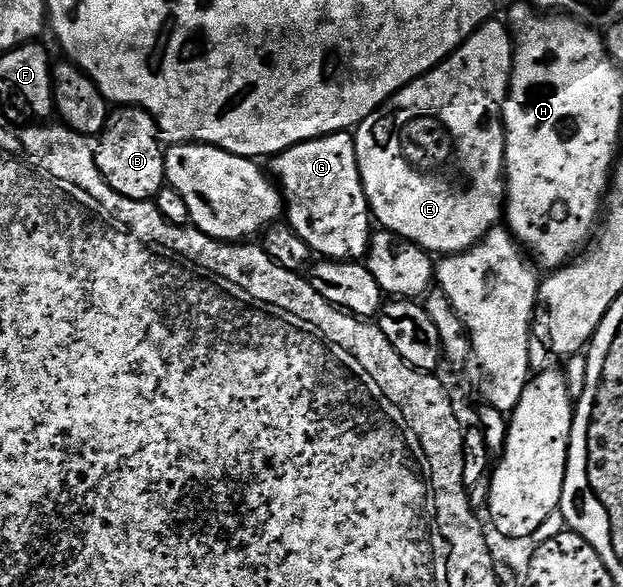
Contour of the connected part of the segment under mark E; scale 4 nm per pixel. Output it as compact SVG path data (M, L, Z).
M495 18L481 24L446 60L368 114L353 133L373 219L379 220L385 231L395 232L431 254L466 252L504 220L506 128L502 125L502 103L513 67L513 41L511 29L500 21Z

